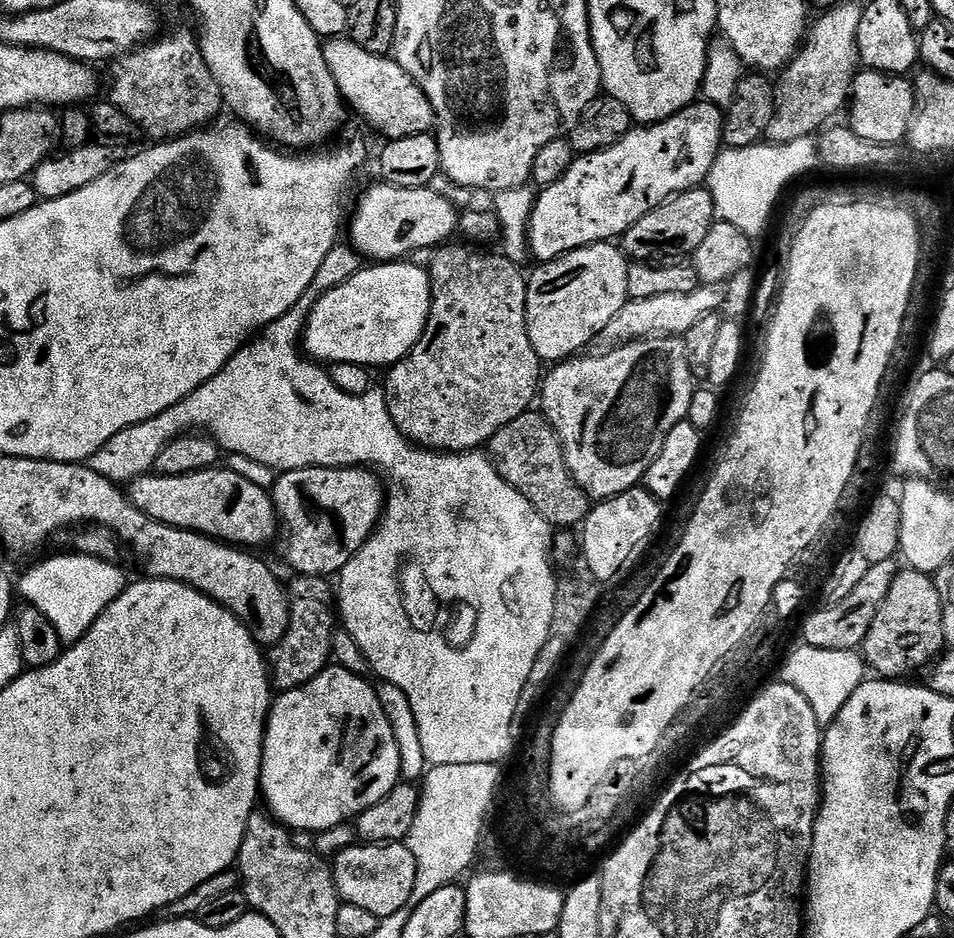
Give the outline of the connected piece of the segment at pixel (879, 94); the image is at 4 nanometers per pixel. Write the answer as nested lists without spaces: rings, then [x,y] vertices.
[[[860,70],[852,79],[850,95],[850,127],[858,138],[870,138],[870,142],[899,145],[904,135],[909,135],[916,114],[916,94],[911,79],[893,76],[886,72]]]

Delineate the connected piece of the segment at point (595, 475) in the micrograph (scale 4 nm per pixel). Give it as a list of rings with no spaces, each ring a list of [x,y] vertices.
[[[650,336],[646,340],[630,340],[626,344],[609,347],[601,356],[581,355],[557,363],[552,373],[543,377],[538,393],[543,415],[548,417],[564,447],[564,457],[577,484],[593,501],[608,500],[643,481],[646,470],[666,434],[688,419],[690,398],[698,387],[692,375],[686,346],[679,336]]]

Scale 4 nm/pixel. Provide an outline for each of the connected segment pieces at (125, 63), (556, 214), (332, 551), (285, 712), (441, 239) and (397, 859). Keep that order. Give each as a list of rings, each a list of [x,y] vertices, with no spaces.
[[[188,28],[166,32],[111,65],[110,102],[130,118],[133,126],[141,124],[145,134],[153,136],[151,139],[156,142],[211,125],[220,108],[222,112],[225,107],[224,95],[218,82],[214,82],[214,74],[210,74],[210,66],[206,66],[197,33]]]
[[[693,102],[681,112],[674,113],[669,120],[633,127],[614,146],[603,148],[600,152],[577,155],[570,170],[566,170],[566,174],[562,174],[558,182],[539,189],[528,223],[531,255],[536,255],[537,261],[547,262],[591,244],[615,241],[623,237],[630,226],[634,226],[634,222],[641,220],[651,208],[657,208],[661,202],[679,192],[689,192],[691,188],[701,187],[722,151],[725,127],[725,113],[717,105]]]
[[[368,466],[290,468],[277,475],[276,485],[270,491],[279,523],[283,531],[284,528],[288,531],[288,537],[284,540],[284,556],[293,568],[293,573],[301,576],[332,578],[340,573],[346,562],[350,562],[353,552],[372,537],[386,507],[385,485],[381,477]]]
[[[329,666],[323,668],[313,680],[306,682],[302,687],[281,691],[273,699],[272,709],[268,712],[268,725],[264,728],[264,757],[260,771],[260,791],[263,799],[265,801],[268,799],[269,806],[267,807],[271,815],[281,824],[297,833],[300,831],[309,832],[309,834],[321,832],[330,826],[338,826],[361,816],[370,806],[374,806],[374,802],[382,802],[382,798],[386,798],[386,794],[390,794],[390,790],[394,790],[394,786],[401,783],[401,780],[398,745],[394,740],[390,721],[386,718],[385,711],[382,710],[382,703],[378,700],[378,694],[375,693],[373,685],[369,681],[364,681],[358,673],[351,672],[348,668]]]
[[[376,182],[376,185],[365,194],[352,216],[352,237],[350,243],[361,257],[372,262],[400,262],[411,252],[424,252],[435,249],[445,242],[451,241],[460,228],[461,213],[440,192],[435,192],[435,187],[403,188],[393,184]]]
[[[357,842],[335,856],[331,870],[341,901],[362,906],[364,910],[379,918],[402,910],[402,906],[410,902],[410,894],[414,894],[414,878],[418,874],[414,854],[410,854],[407,843],[404,842],[390,844]]]

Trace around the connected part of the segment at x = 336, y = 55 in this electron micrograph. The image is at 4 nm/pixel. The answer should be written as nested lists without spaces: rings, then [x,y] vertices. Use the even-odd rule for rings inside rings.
[[[332,38],[324,44],[324,57],[345,105],[351,111],[353,108],[374,131],[381,132],[385,141],[433,131],[436,115],[430,100],[422,86],[391,55],[370,54],[370,50],[362,50],[350,38]]]

